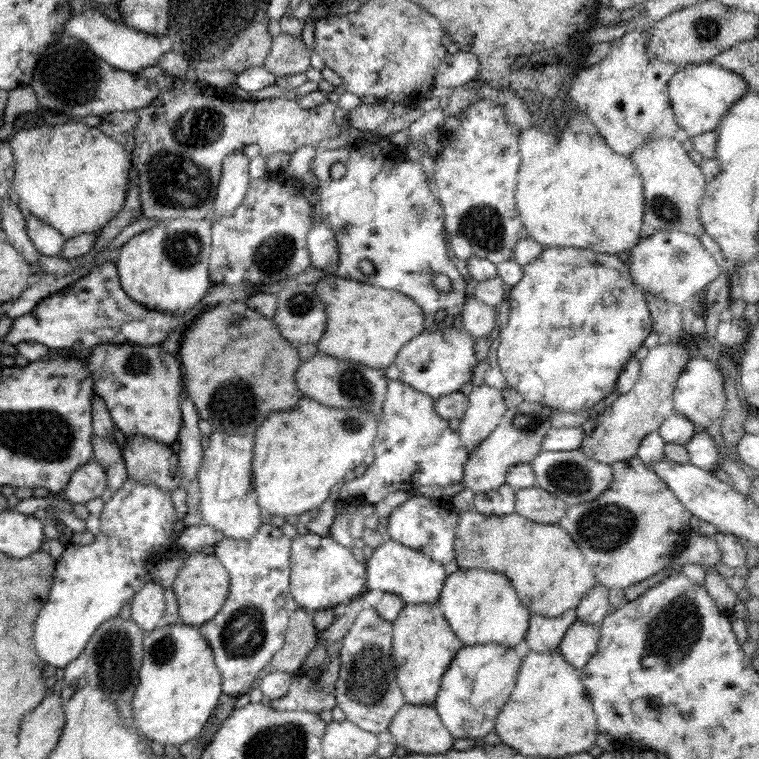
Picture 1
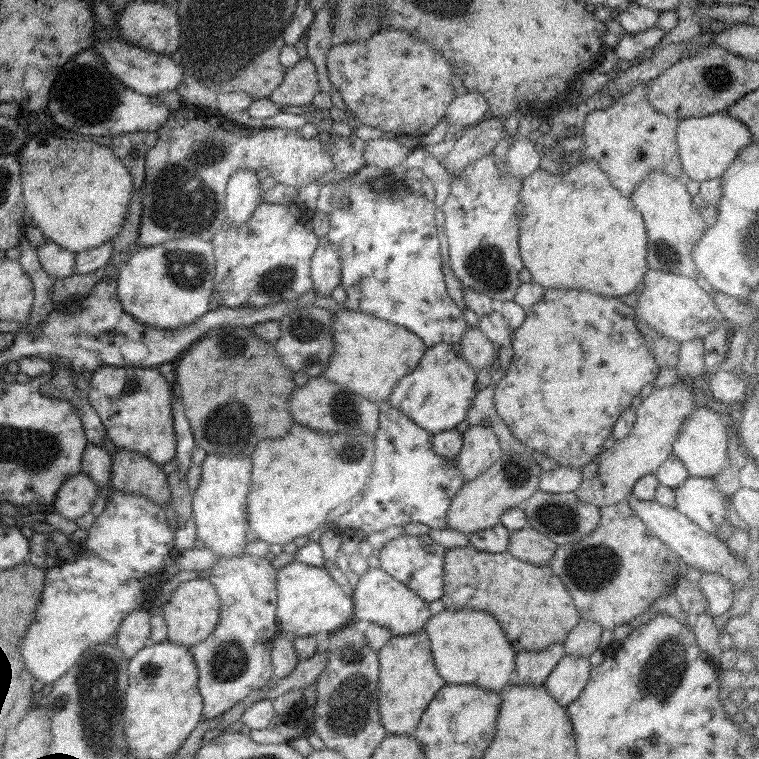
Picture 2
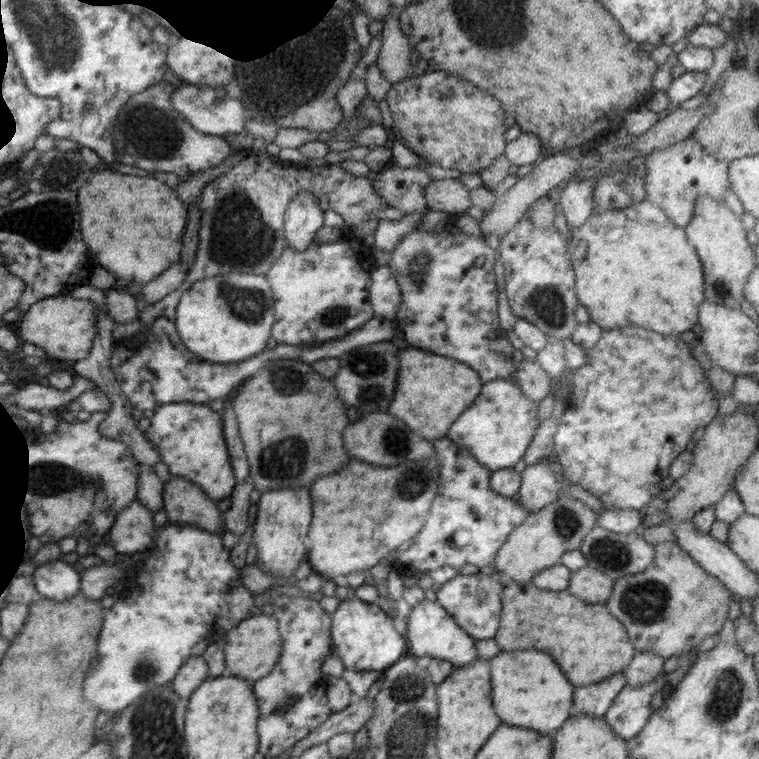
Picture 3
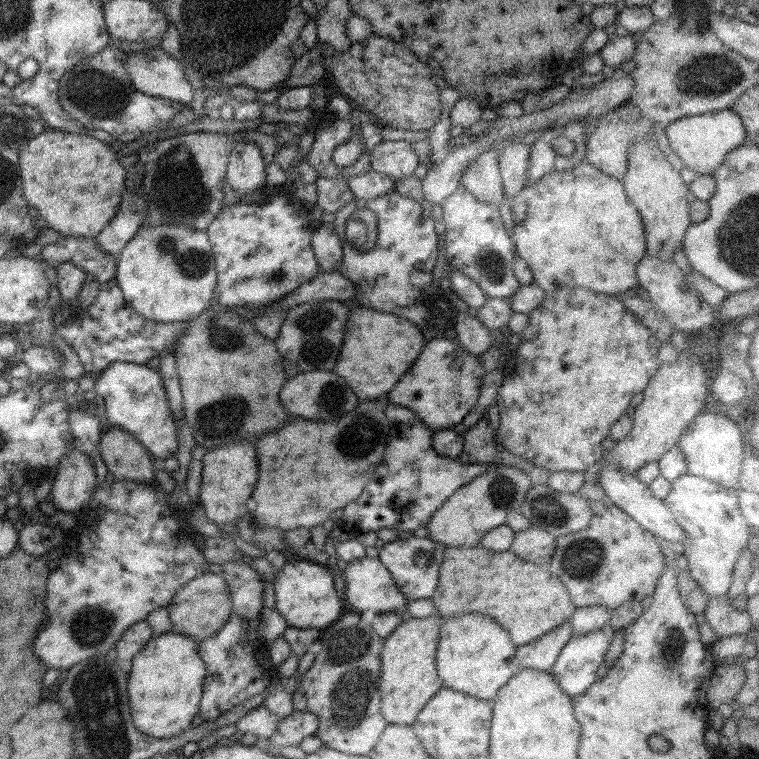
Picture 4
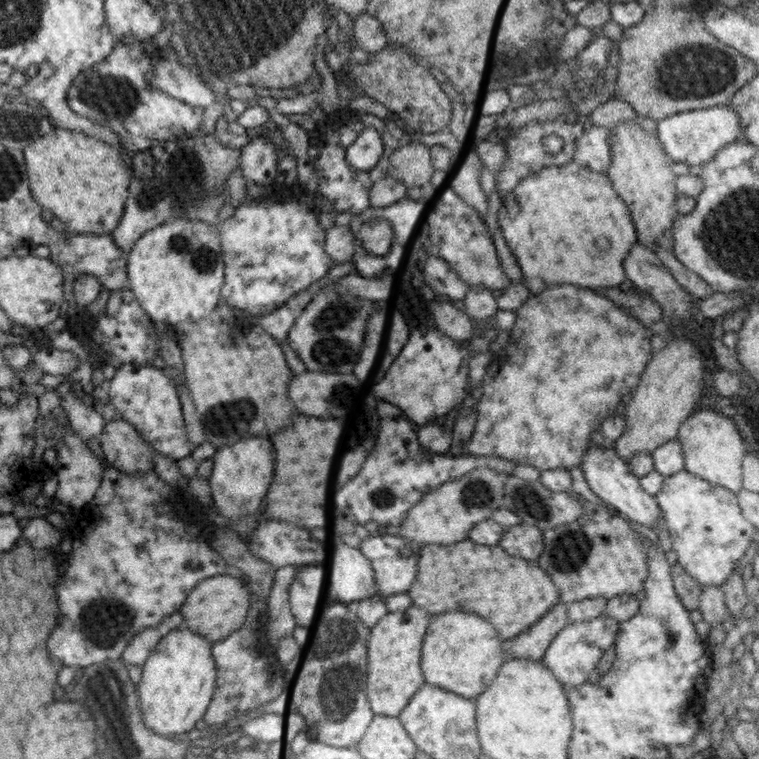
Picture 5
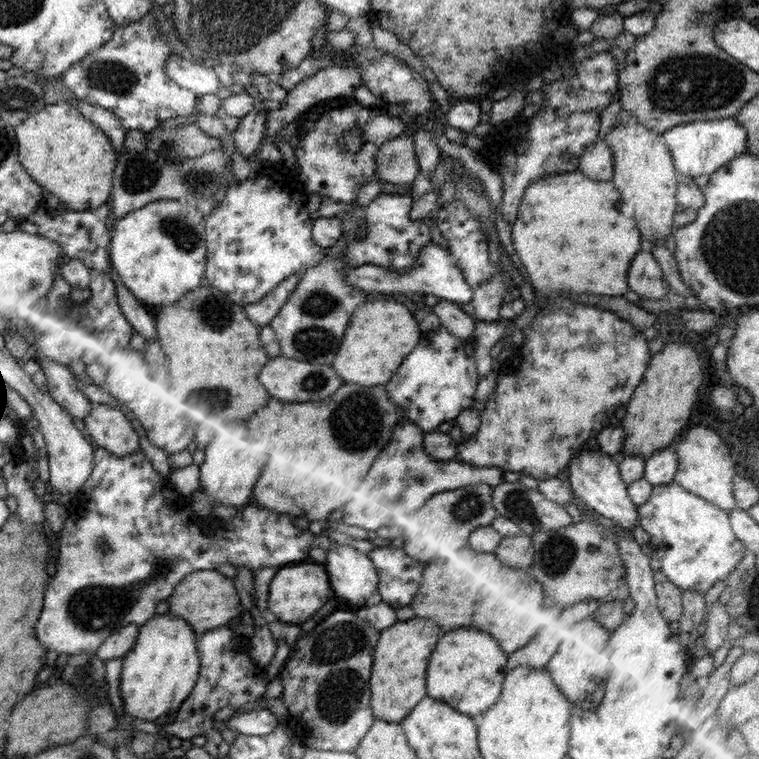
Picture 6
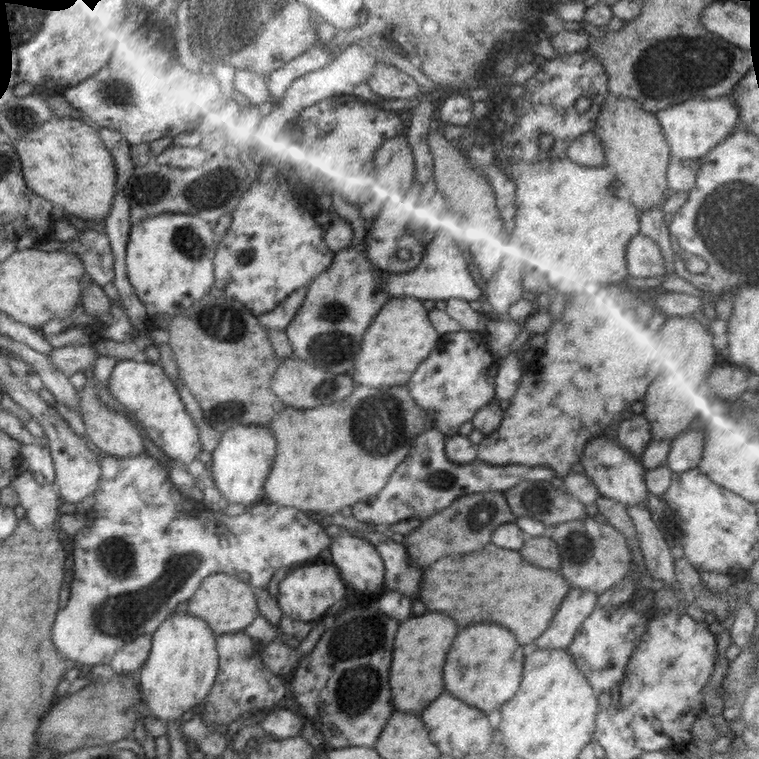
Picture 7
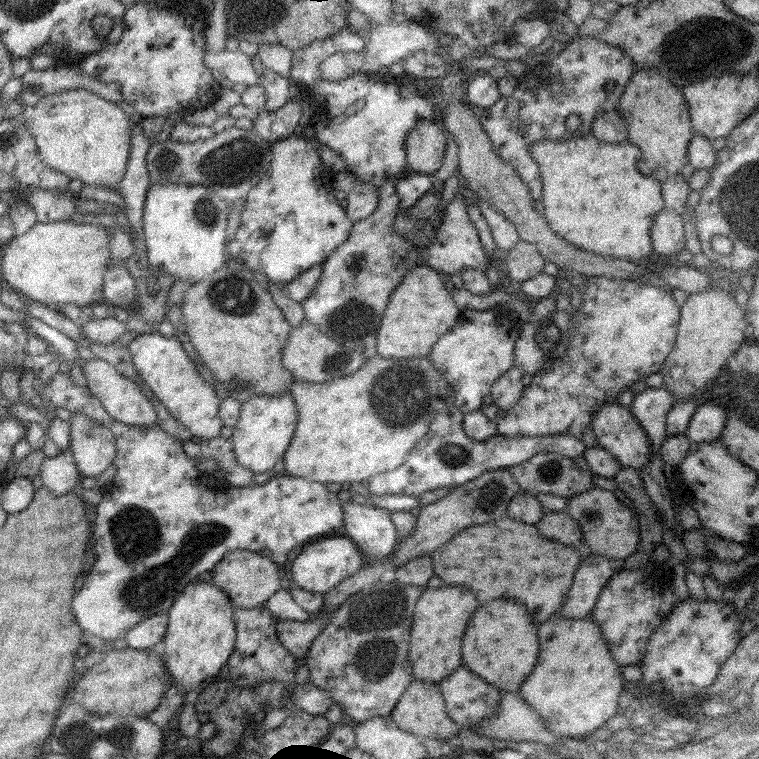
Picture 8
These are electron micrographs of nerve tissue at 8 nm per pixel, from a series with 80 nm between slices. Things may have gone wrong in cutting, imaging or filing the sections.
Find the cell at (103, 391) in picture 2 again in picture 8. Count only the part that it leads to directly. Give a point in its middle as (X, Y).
(163, 366)

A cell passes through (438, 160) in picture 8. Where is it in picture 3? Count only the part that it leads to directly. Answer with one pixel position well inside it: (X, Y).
(450, 197)

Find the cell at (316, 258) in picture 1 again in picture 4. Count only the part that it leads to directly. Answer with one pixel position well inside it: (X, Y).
(328, 246)

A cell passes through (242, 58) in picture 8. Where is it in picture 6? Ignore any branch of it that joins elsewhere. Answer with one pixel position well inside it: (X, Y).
(202, 80)

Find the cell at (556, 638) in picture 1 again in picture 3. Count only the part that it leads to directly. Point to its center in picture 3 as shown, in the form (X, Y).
(595, 699)

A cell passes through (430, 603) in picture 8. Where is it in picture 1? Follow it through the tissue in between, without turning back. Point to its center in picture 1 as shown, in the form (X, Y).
(425, 647)

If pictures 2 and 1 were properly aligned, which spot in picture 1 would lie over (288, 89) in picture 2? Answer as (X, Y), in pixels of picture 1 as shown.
(276, 60)

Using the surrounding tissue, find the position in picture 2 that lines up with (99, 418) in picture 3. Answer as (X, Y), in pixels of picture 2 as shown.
(41, 380)

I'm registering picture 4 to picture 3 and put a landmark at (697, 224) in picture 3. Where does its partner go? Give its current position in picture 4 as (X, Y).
(639, 185)

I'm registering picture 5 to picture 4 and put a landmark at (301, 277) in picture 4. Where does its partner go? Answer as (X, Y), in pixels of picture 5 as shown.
(310, 280)

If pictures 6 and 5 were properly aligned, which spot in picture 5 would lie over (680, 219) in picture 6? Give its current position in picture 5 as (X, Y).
(674, 204)

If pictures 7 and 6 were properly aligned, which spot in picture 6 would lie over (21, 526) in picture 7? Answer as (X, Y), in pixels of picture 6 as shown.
(12, 512)

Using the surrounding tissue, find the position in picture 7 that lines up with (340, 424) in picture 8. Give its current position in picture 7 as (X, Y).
(323, 448)

